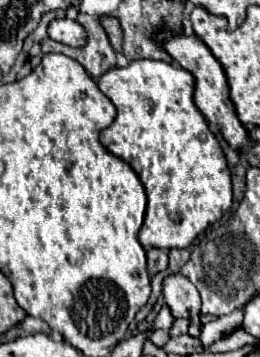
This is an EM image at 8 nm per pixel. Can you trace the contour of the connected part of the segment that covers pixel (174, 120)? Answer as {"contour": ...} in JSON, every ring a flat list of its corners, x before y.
{"contour":[[133,60,125,68,111,68,99,80,99,90,115,104,117,118,101,132,101,144,113,156,125,160,141,178,147,192,145,222,139,232,141,246,147,248,189,248,189,244,231,206,231,172,221,146,207,126,207,120,193,102,195,78,191,72,159,62]]}

